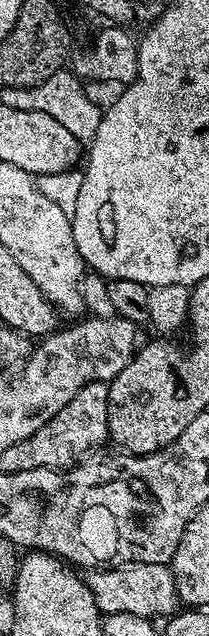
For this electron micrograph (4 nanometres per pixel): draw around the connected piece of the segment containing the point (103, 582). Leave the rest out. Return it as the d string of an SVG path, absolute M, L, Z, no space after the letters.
M123 563L120 567L94 569L85 576L103 616L112 613L136 613L136 617L153 620L154 615L169 617L179 606L174 575L165 563Z

